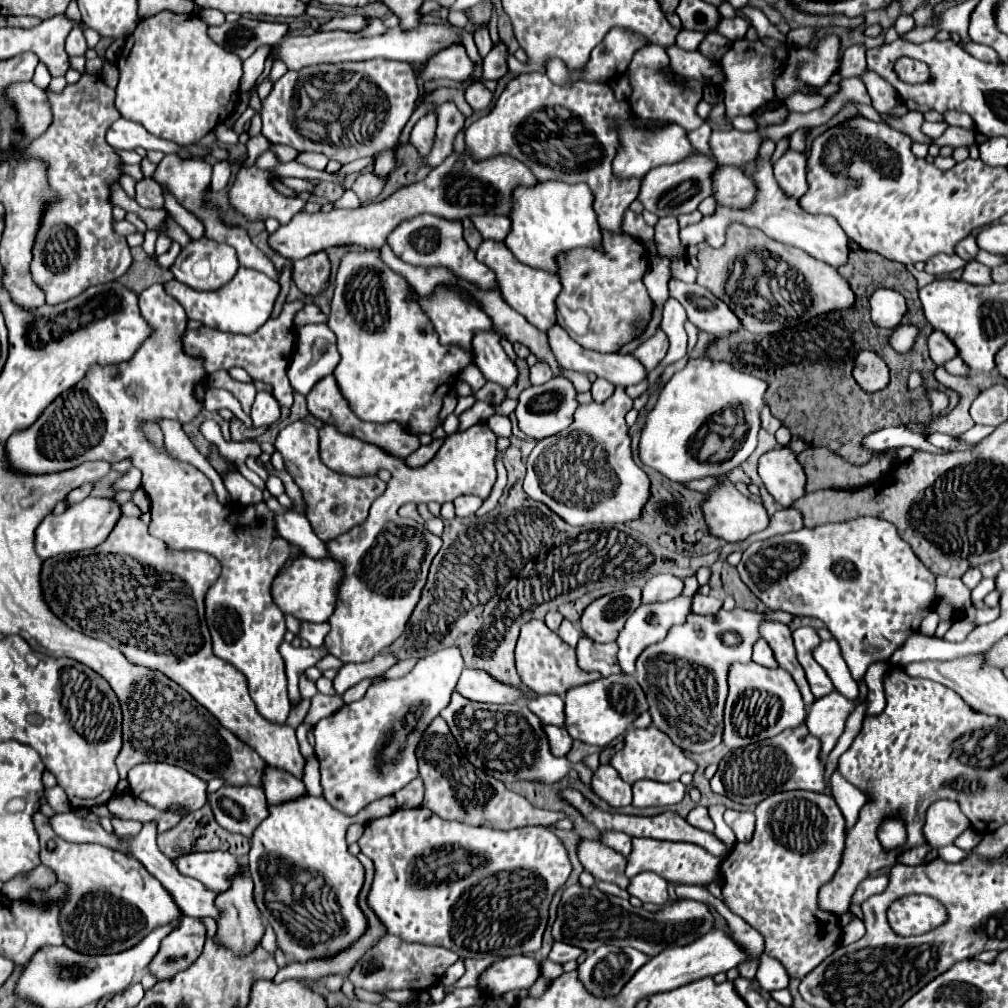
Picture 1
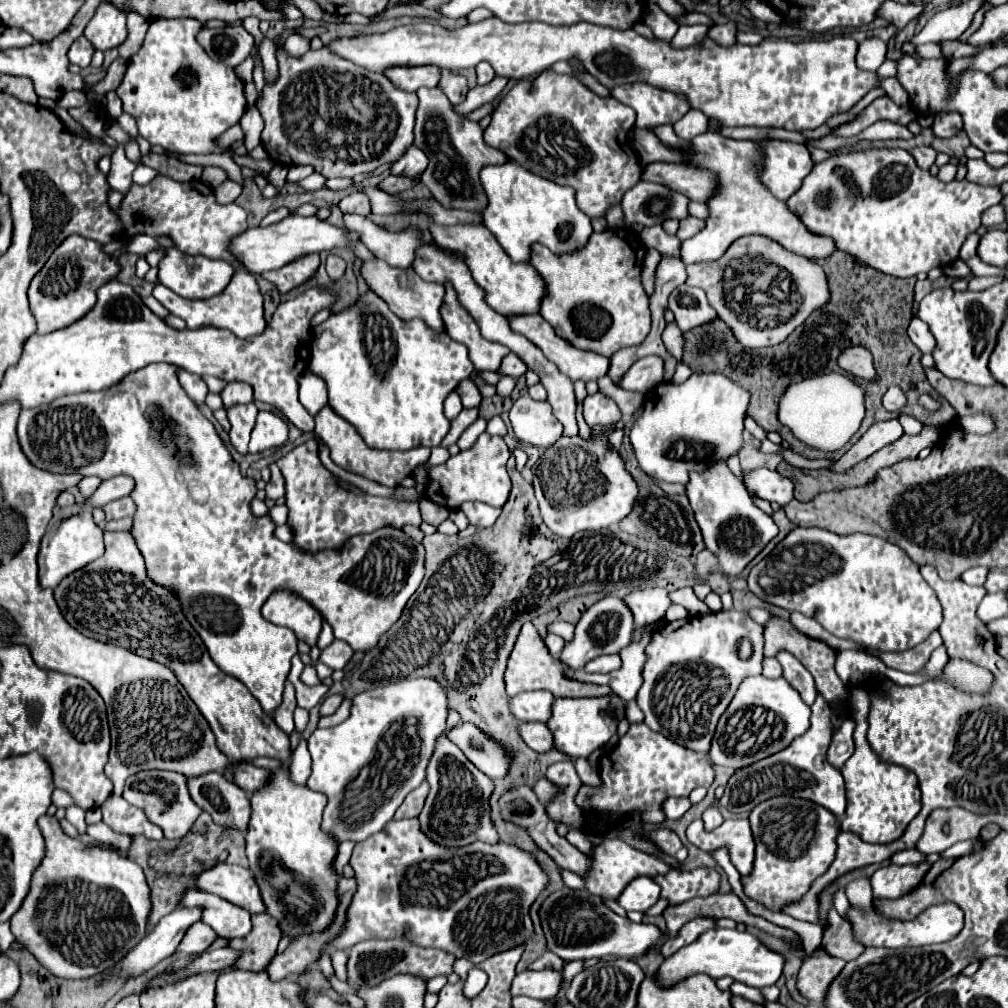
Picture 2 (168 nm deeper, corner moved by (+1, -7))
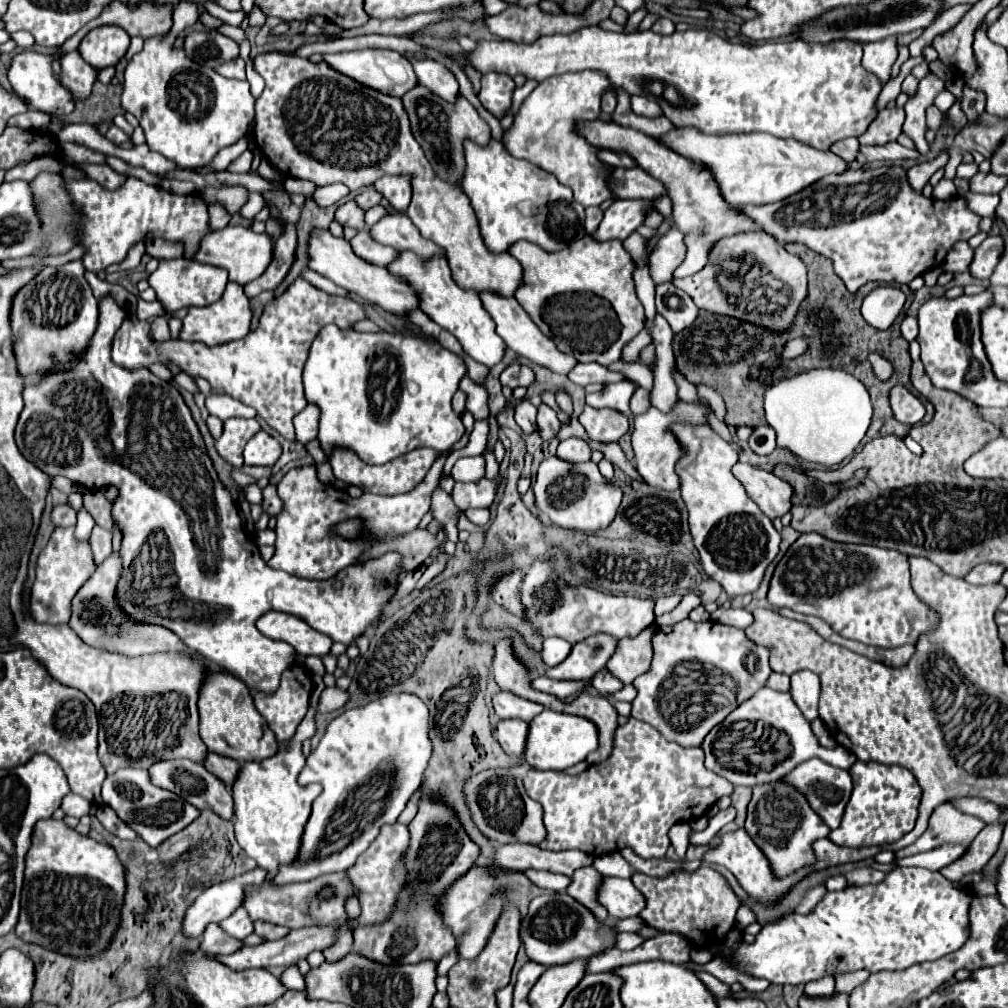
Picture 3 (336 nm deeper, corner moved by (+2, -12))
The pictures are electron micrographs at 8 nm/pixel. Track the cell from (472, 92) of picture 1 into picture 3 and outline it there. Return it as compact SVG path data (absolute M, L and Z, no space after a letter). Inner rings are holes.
M410 59L418 83L428 87L432 93L444 97L446 101L456 101L458 95L458 81L456 77L438 61L432 59Z

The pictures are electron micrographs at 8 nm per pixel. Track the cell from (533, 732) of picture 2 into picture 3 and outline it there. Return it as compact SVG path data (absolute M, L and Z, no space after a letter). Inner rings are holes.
M502 719L496 723L496 739L510 757L522 755L524 733L528 733L528 725L522 719Z

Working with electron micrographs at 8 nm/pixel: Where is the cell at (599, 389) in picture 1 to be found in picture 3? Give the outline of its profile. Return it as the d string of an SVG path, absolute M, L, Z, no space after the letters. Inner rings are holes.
M586 405L578 417L586 435L598 443L616 443L628 431L628 417L610 409L592 409Z

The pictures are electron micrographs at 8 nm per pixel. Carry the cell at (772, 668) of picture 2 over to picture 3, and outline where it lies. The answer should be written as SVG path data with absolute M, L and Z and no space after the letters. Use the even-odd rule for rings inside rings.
M772 673L768 679L768 687L774 691L788 691L790 689L790 677L780 675L780 673Z

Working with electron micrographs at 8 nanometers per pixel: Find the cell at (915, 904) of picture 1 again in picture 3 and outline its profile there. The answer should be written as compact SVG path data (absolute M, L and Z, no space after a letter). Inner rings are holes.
M896 867L886 875L882 883L860 887L854 885L842 891L828 891L810 915L790 913L772 925L764 925L752 945L740 941L740 931L732 929L722 947L734 949L736 967L744 969L754 977L768 979L774 985L806 985L826 975L836 977L840 973L850 973L858 969L866 969L870 973L902 971L914 963L936 961L948 953L954 953L968 941L968 909L972 897L974 895L970 893L970 889L962 887L960 883L948 881L938 871L934 873L920 867Z

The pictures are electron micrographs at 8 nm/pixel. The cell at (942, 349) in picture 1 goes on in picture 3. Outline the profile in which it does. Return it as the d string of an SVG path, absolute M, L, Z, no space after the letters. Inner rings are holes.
M904 317L902 321L902 335L906 341L914 341L918 335L918 319L916 317Z

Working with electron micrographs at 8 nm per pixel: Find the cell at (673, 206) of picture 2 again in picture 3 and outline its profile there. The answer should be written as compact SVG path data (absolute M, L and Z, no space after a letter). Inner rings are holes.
M616 199L614 205L608 211L604 211L604 219L598 225L598 229L592 233L592 239L596 239L596 241L610 241L610 239L624 241L630 233L636 231L636 227L642 225L644 213L650 207L652 207L650 201Z

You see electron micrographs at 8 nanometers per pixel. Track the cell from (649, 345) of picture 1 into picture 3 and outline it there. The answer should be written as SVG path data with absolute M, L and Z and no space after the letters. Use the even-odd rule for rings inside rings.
M620 381L610 383L602 391L586 395L586 405L592 405L594 409L616 409L624 415L630 415L628 401L636 389L634 381Z

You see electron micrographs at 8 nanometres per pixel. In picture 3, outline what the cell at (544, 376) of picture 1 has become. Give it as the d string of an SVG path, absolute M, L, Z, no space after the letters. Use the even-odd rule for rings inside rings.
M540 405L538 407L538 433L544 441L550 441L556 437L556 433L560 431L560 421L556 417L556 413L548 407L548 405Z

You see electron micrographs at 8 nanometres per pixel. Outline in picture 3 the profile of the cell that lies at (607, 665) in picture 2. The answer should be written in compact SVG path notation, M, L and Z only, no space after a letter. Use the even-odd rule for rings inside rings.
M602 669L602 671L596 673L596 677L592 679L592 687L596 689L596 693L598 693L600 697L608 697L608 699L610 699L610 695L616 693L616 691L620 691L620 689L624 687L624 683L622 683L620 679L616 679L614 675L610 675L606 669Z

